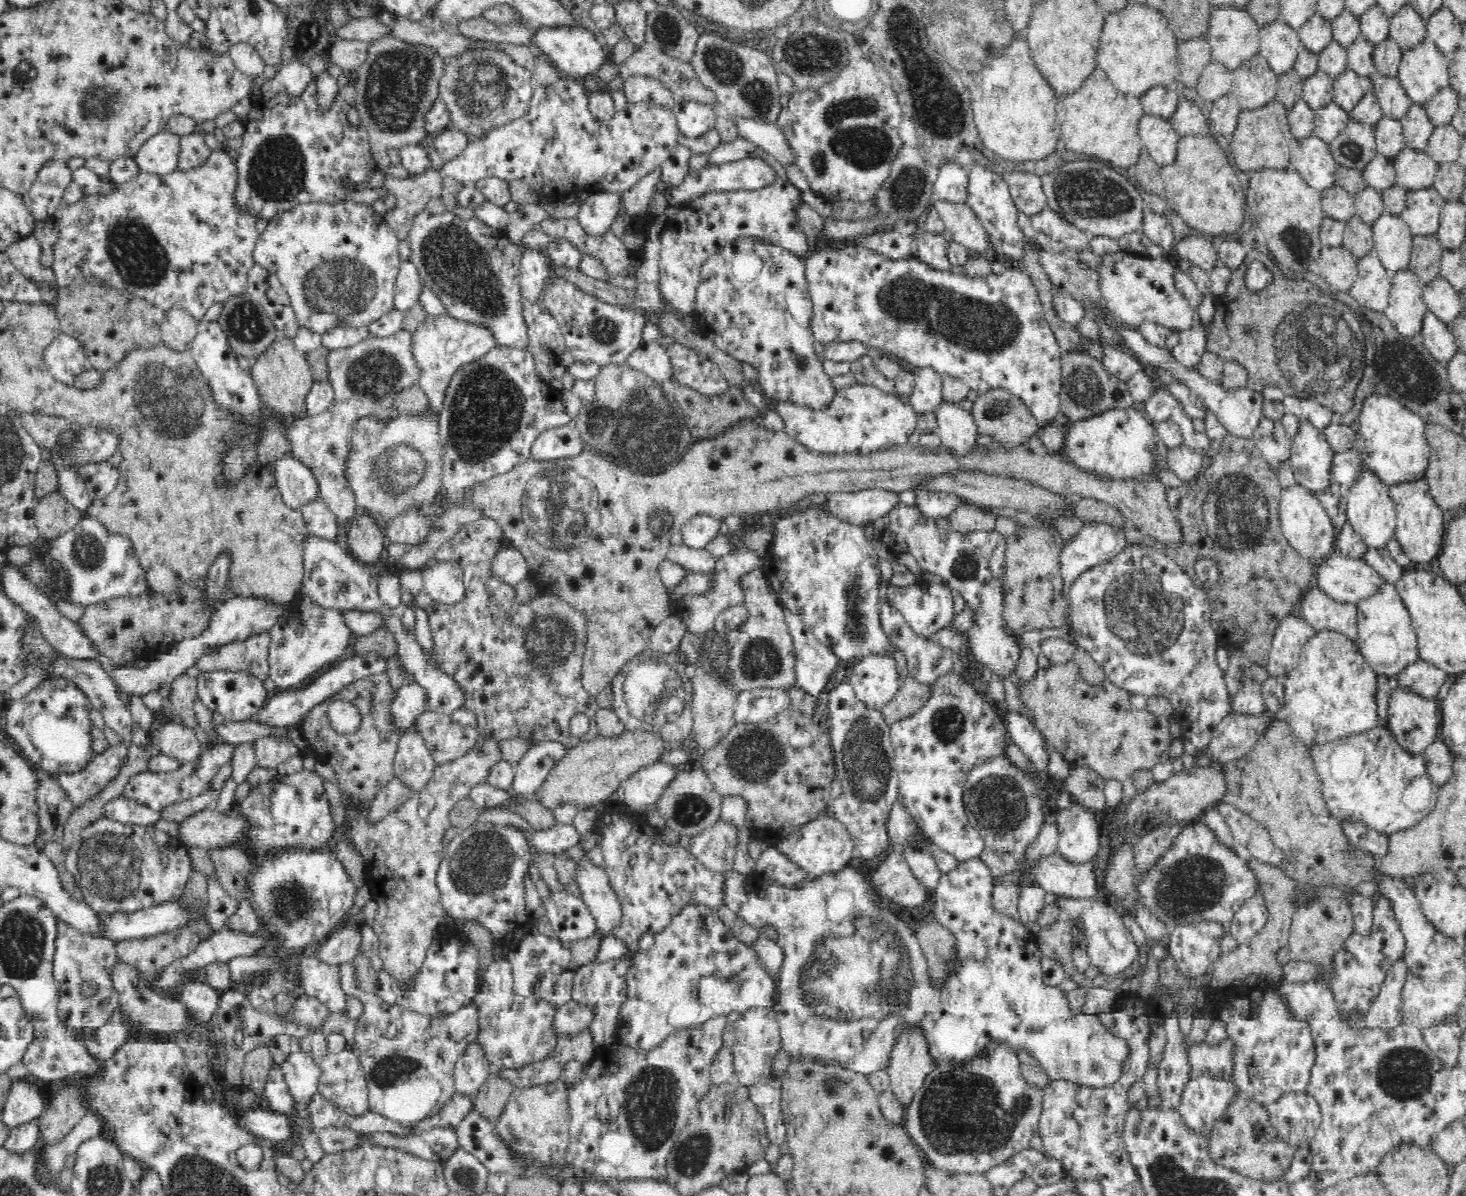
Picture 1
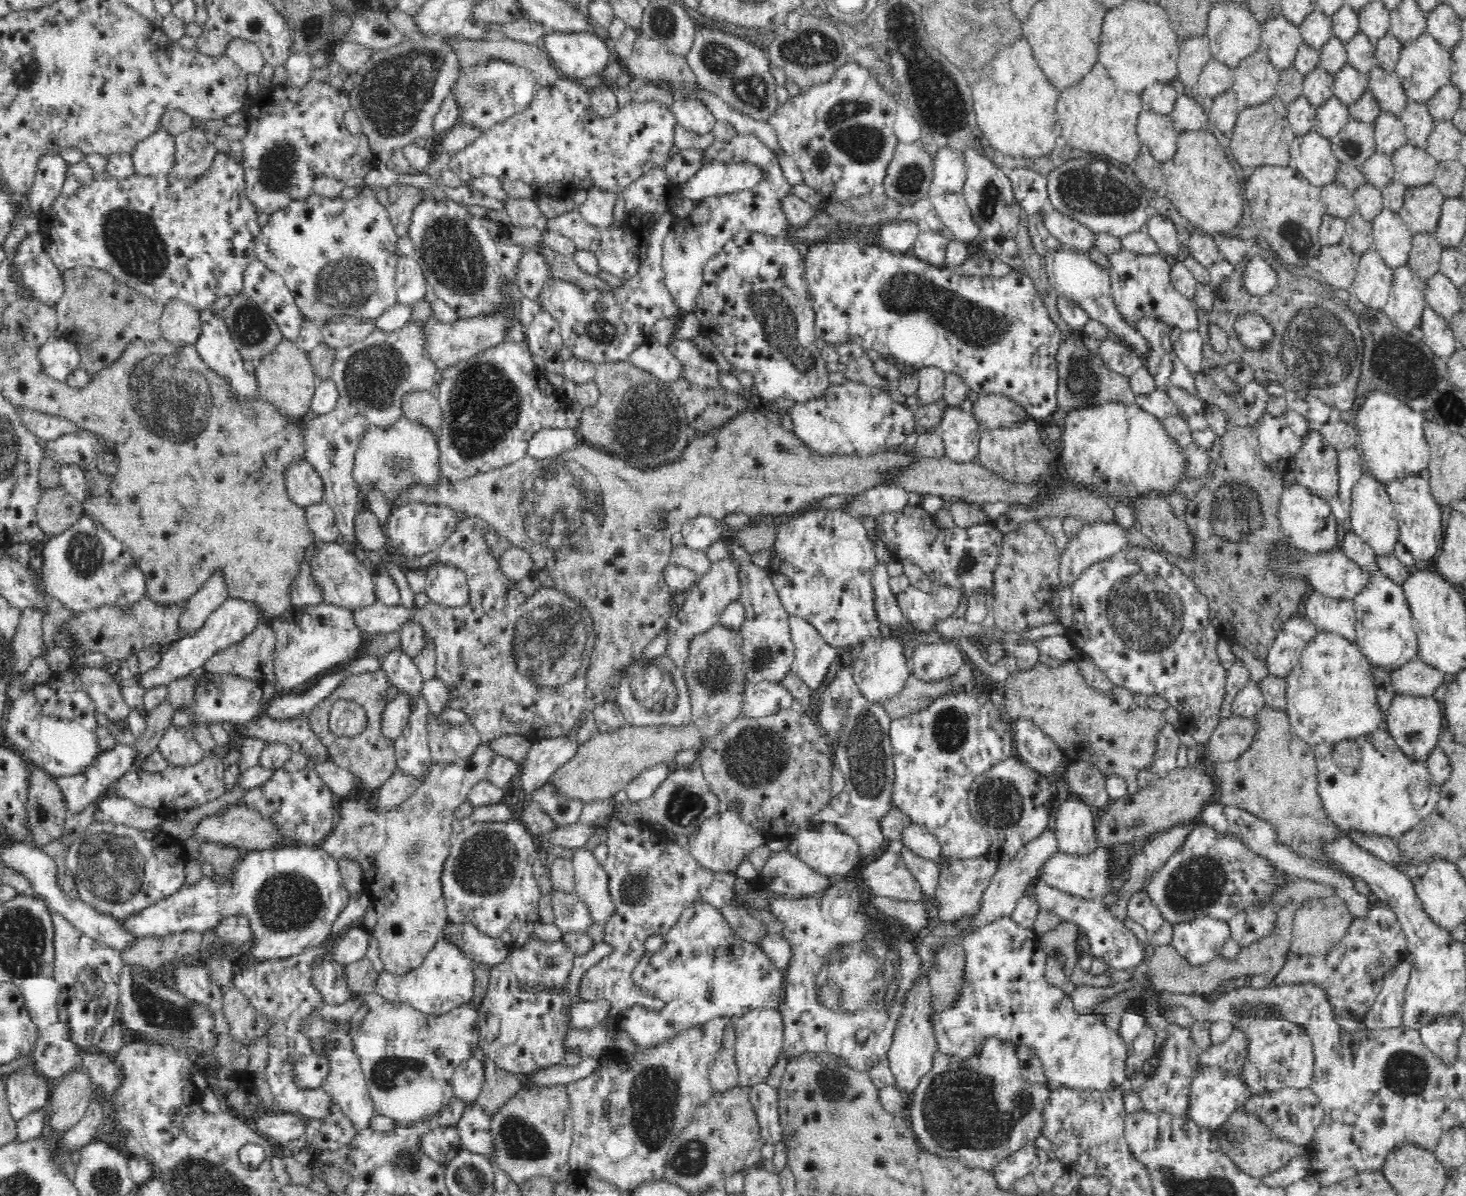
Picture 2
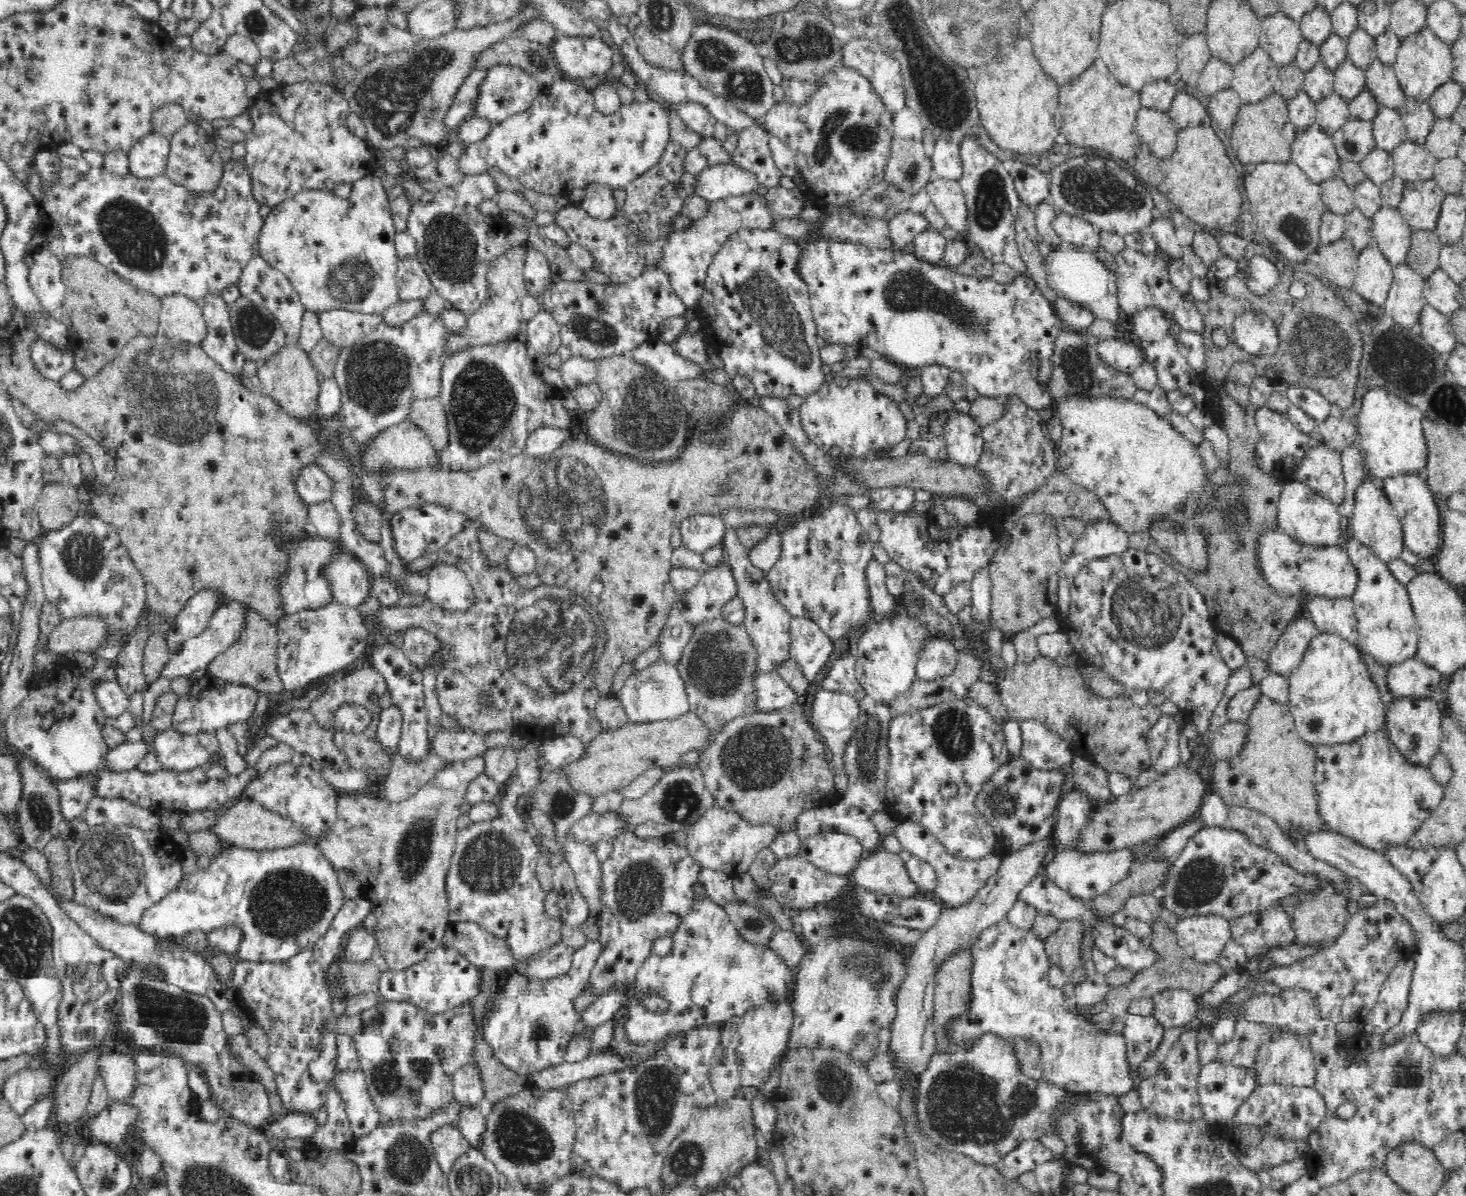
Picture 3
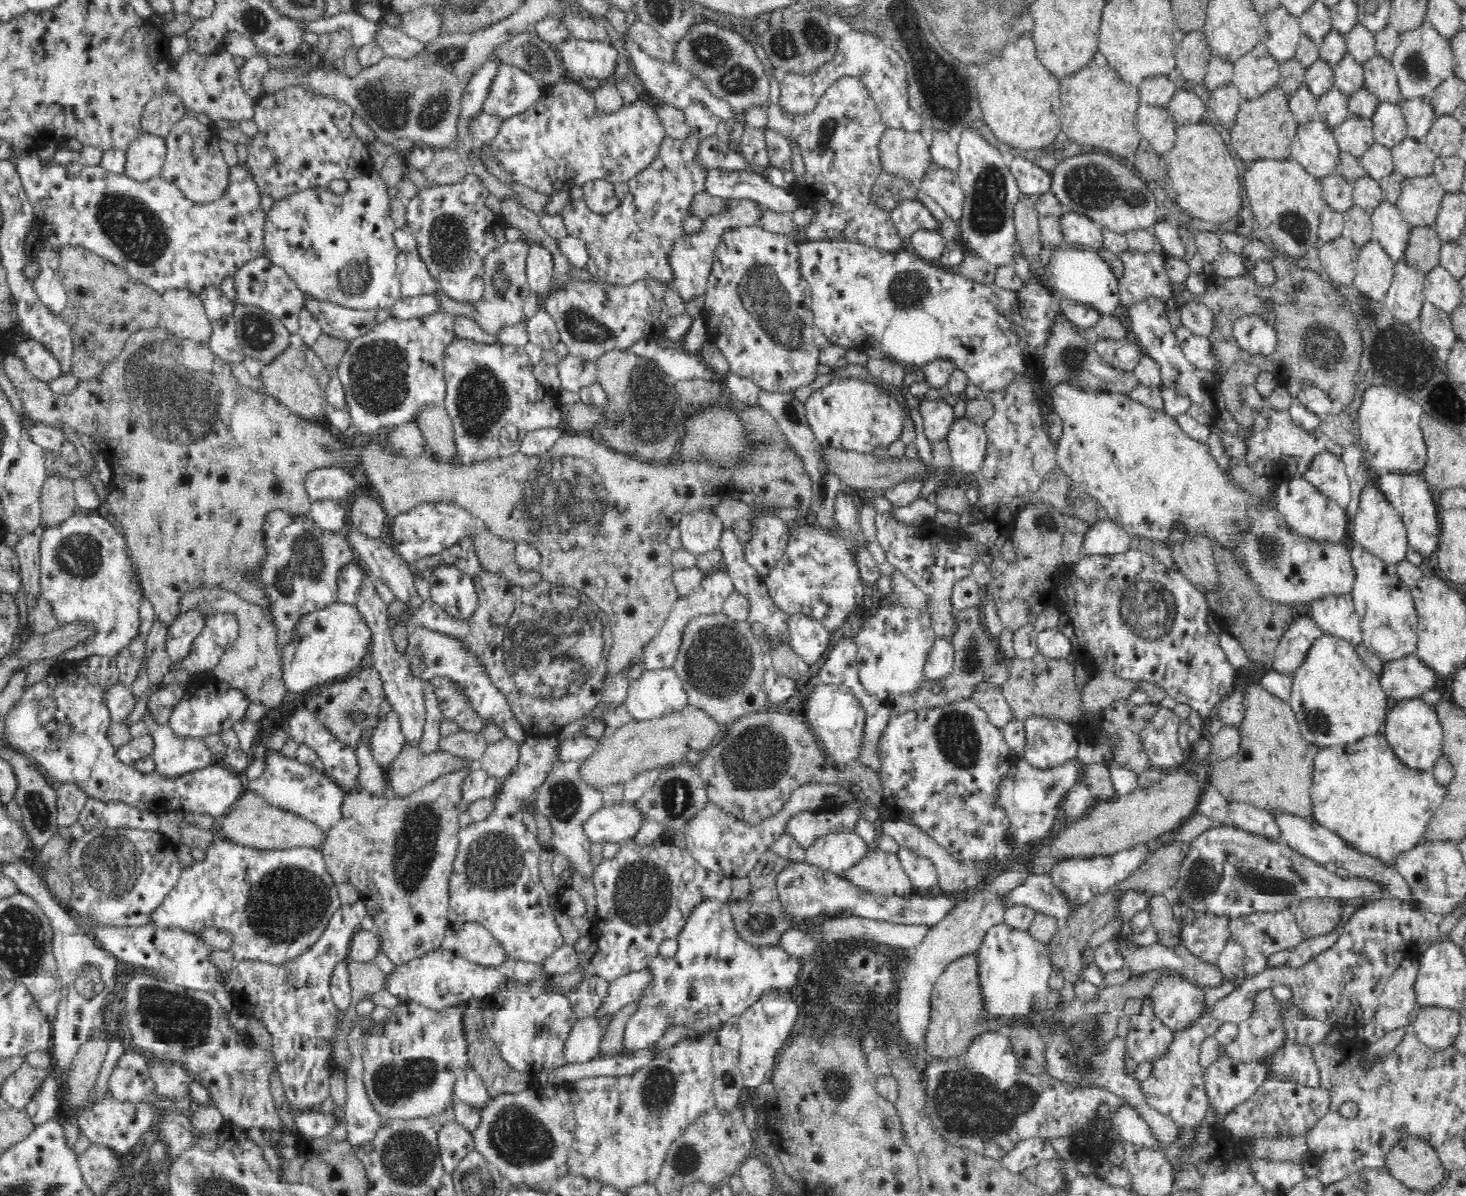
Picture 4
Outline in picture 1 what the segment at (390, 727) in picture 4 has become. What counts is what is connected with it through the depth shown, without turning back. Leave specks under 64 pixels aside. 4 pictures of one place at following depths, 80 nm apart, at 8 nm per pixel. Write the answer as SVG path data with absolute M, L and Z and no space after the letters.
M417 683L408 684L397 690L396 698L392 699L389 706L391 726L395 728L396 734L413 724L414 720L426 711L426 693Z

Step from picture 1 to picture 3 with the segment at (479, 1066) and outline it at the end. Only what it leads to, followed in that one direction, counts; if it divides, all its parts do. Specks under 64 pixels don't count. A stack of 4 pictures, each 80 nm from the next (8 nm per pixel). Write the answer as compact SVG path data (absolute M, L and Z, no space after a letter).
M472 1061L464 1065L453 1075L453 1098L461 1105L478 1107L480 1100L485 1098L480 1071Z

